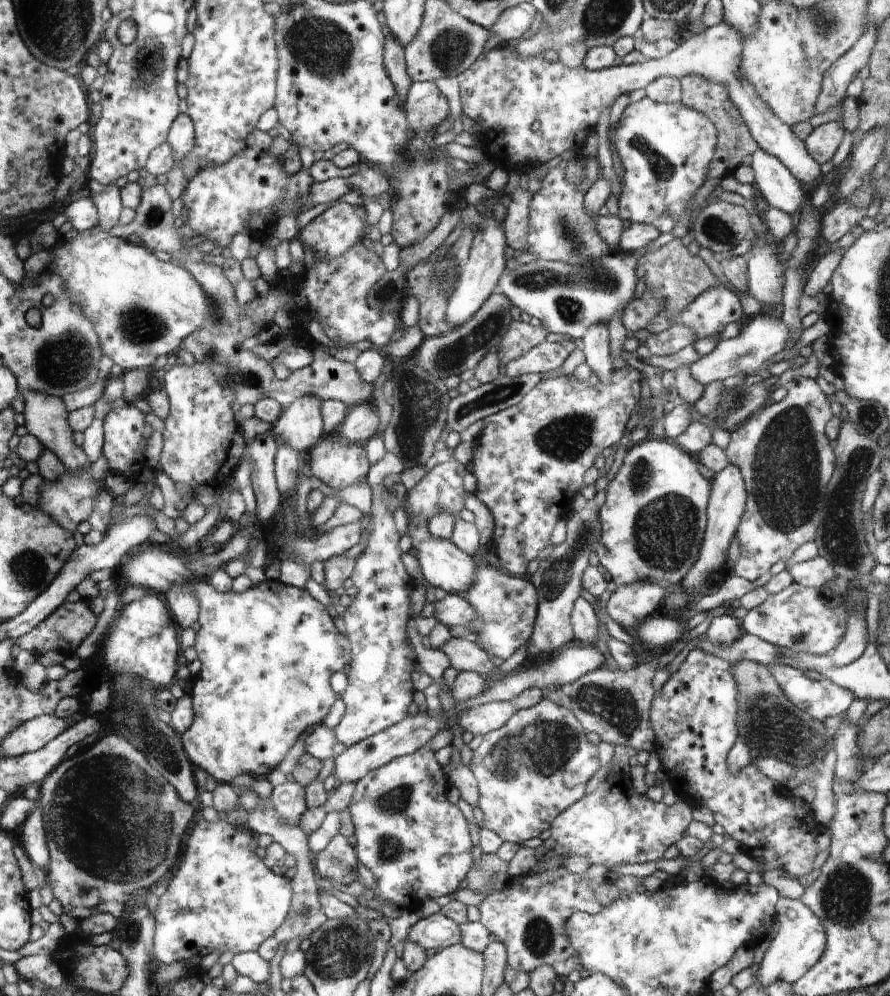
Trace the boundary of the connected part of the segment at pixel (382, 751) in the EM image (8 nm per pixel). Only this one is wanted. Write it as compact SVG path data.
M422 709L415 716L406 717L393 727L388 727L384 731L369 736L368 739L361 740L360 743L349 746L342 754L335 758L335 769L337 784L354 783L356 784L363 776L377 768L384 767L392 759L412 754L419 748L428 747L432 738L447 726L447 721L443 722L436 718L431 718L425 709Z

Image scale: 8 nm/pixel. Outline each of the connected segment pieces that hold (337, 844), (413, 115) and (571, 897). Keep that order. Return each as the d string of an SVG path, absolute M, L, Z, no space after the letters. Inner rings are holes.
M341 833L336 834L314 859L314 868L319 878L328 878L332 883L344 886L358 880L358 865L354 848Z
M413 81L403 108L409 127L420 136L442 124L450 112L445 95L434 81Z
M564 865L523 877L509 876L501 889L488 893L482 899L480 921L506 947L507 964L512 970L530 974L548 965L558 977L568 976L581 964L581 956L568 941L564 929L566 920L578 910L595 915L604 908L594 895L594 888L600 883L599 879L570 873Z

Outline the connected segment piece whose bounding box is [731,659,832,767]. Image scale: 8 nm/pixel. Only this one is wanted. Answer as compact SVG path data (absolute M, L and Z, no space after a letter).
M750 659L734 661L731 672L737 686L737 731L744 737L751 755L772 757L787 762L793 767L808 767L816 758L826 756L832 746L828 731L823 722L807 712L799 711L783 693L782 687L772 676L770 668Z

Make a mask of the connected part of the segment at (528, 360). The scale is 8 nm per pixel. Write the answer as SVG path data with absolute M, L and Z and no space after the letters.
M544 340L538 344L531 344L526 354L509 362L504 373L509 377L517 377L528 373L550 372L562 367L568 355L568 351L560 342L551 343Z

